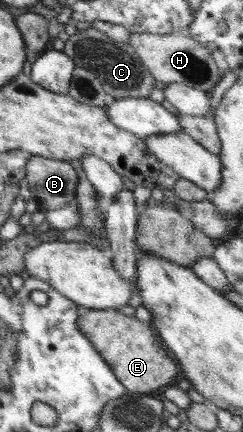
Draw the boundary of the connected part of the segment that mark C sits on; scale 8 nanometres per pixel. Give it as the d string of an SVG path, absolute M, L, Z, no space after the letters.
M90 27L70 35L64 44L62 51L72 59L76 67L92 71L101 79L102 88L110 100L148 97L155 88L156 79L150 74L129 42L112 40L103 32Z

